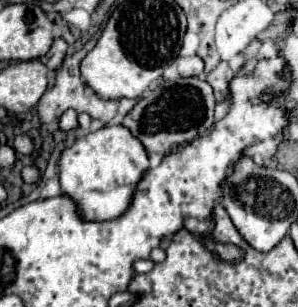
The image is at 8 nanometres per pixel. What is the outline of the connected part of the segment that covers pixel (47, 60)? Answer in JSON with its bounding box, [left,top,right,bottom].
[39,38,67,70]

